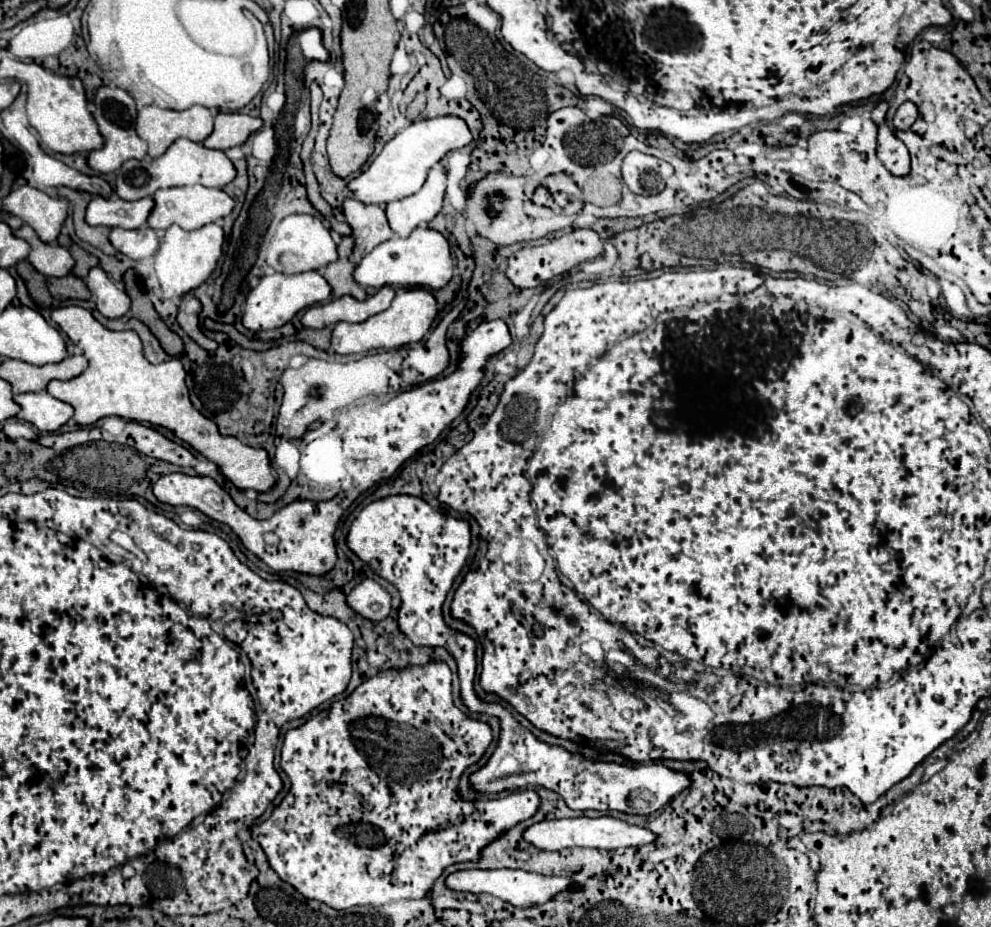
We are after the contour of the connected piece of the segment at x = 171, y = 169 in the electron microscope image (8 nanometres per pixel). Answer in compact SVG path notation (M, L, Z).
M177 139L161 157L151 159L145 157L141 161L129 159L123 163L123 167L115 173L117 175L117 195L125 201L137 201L141 197L153 195L157 189L171 189L171 187L193 187L203 185L207 189L223 189L227 183L235 179L235 167L225 157L223 151L207 149L199 143L193 143L189 139Z

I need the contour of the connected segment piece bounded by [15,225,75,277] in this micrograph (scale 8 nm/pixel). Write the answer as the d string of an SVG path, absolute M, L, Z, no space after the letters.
M23 225L21 229L15 231L15 235L19 235L21 239L25 239L31 245L31 253L29 253L29 263L43 275L47 277L63 277L73 269L73 257L69 255L69 251L57 243L43 243L35 231L27 225Z

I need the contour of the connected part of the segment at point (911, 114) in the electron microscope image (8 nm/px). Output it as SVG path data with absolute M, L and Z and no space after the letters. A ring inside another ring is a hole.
M907 101L907 103L903 103L903 105L897 109L897 113L895 113L895 117L891 119L891 123L893 123L895 129L909 129L909 127L915 123L915 119L917 119L917 107Z

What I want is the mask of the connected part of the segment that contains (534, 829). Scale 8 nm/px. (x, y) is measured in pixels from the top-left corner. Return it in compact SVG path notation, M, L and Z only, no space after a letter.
M611 815L601 817L573 817L573 819L545 819L523 831L523 839L541 851L559 851L565 847L597 847L597 849L619 849L631 845L647 845L655 841L655 835L639 825L629 825Z

